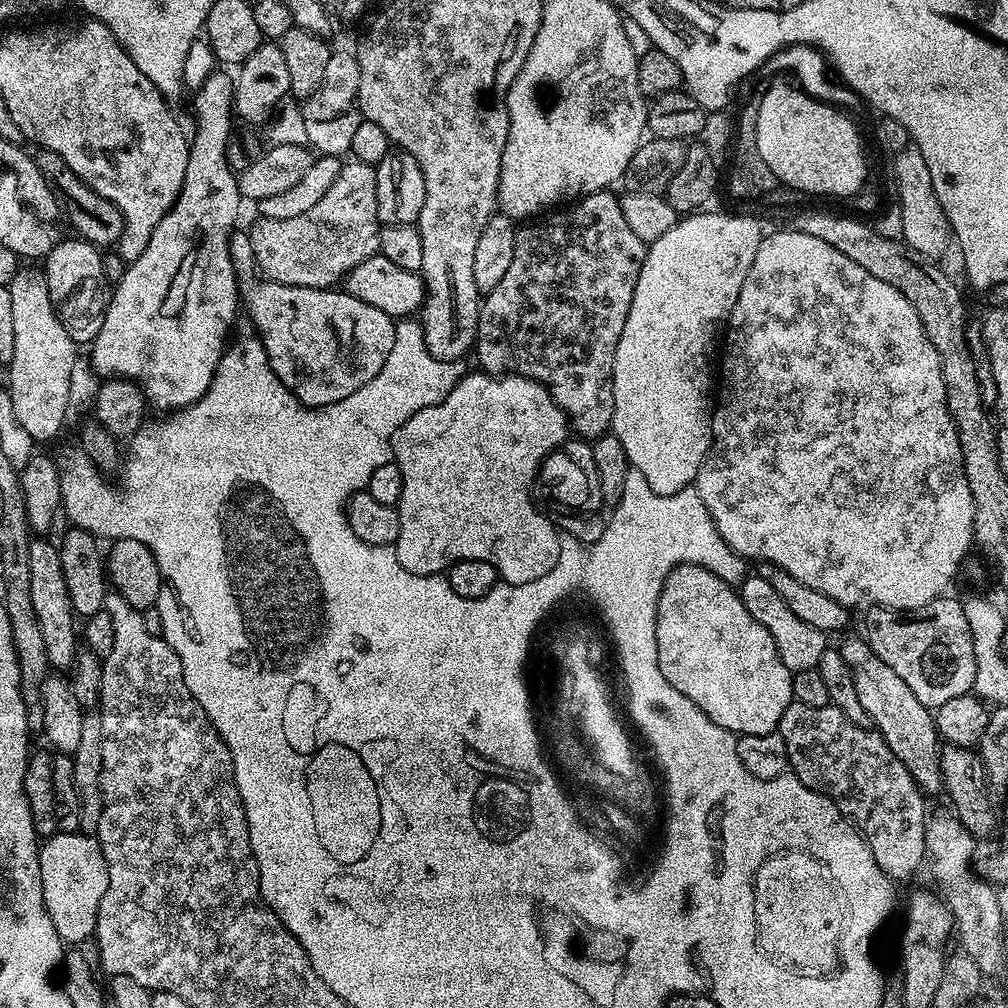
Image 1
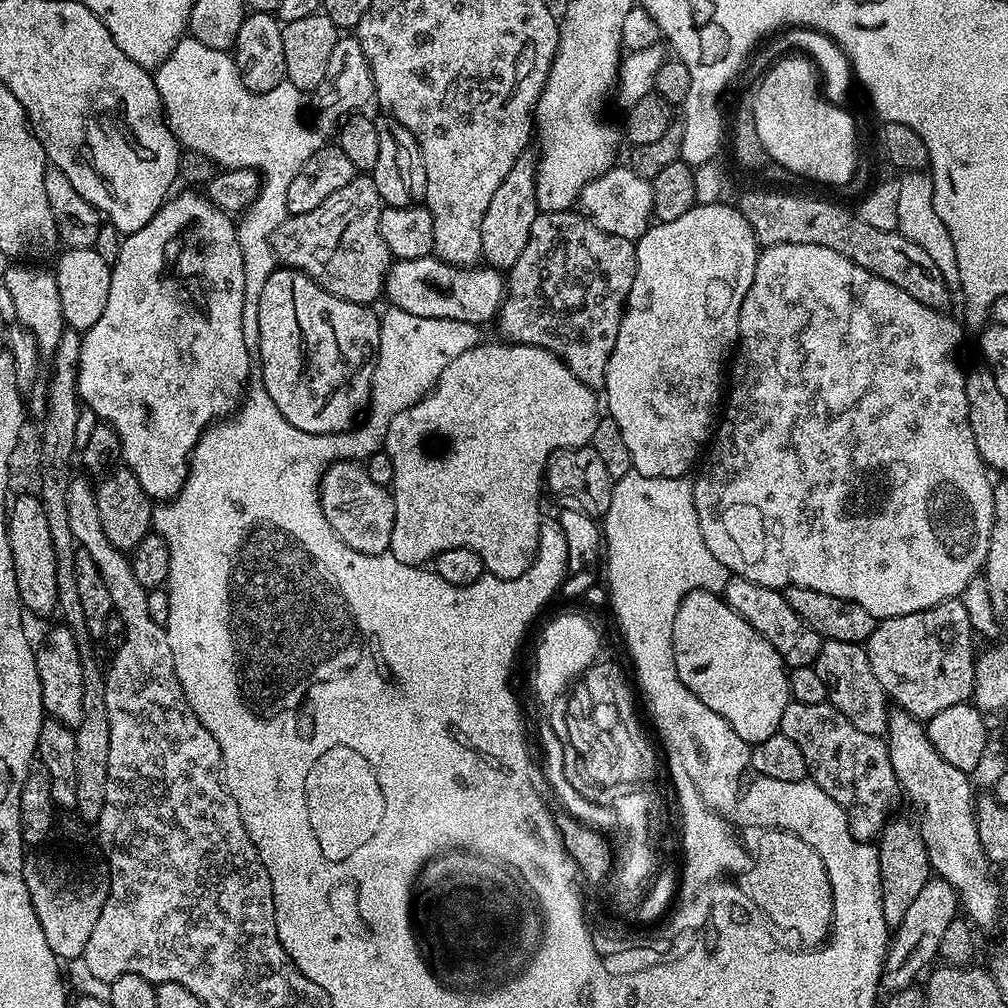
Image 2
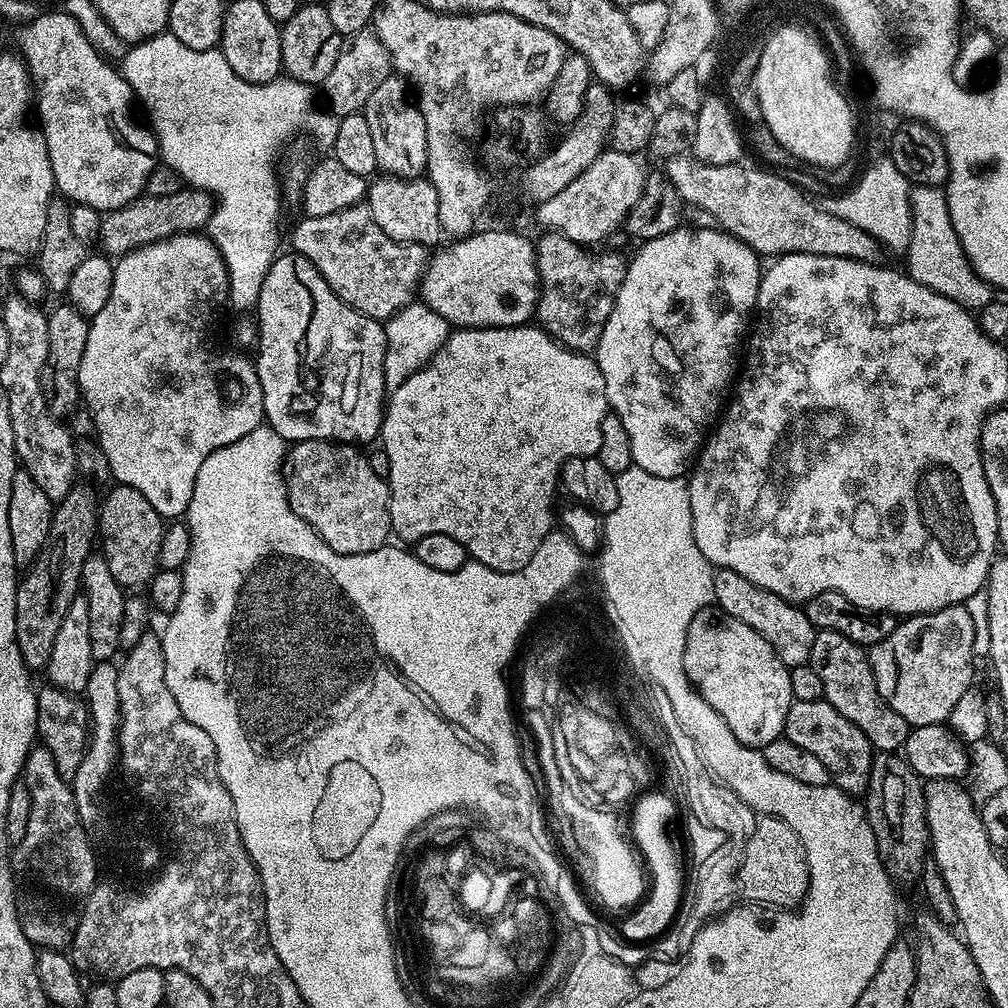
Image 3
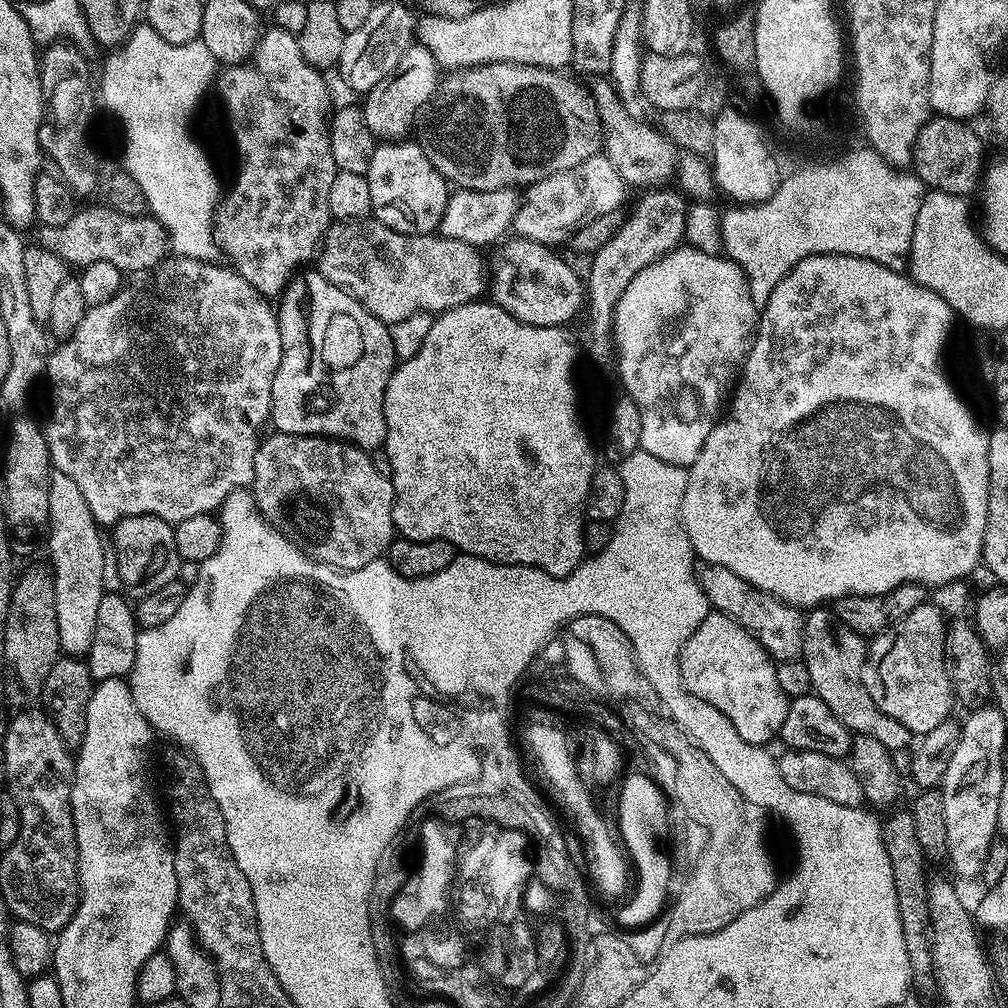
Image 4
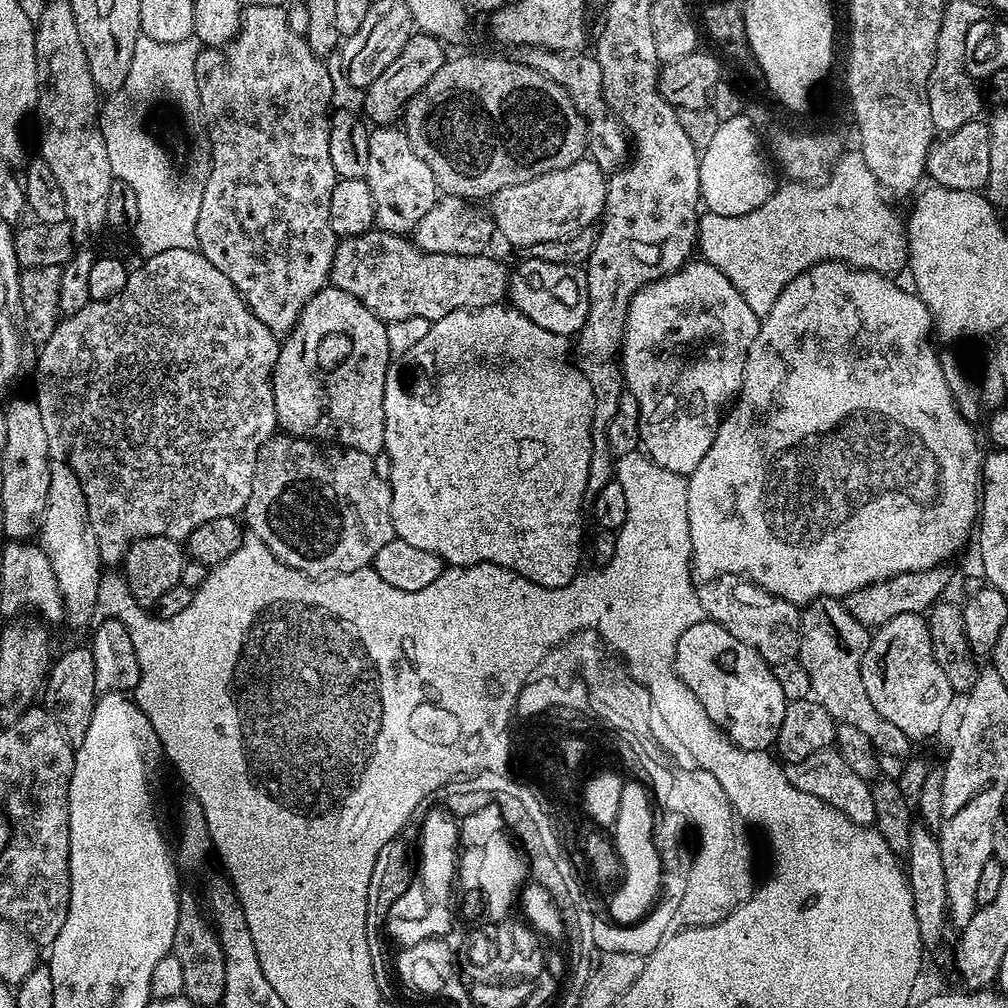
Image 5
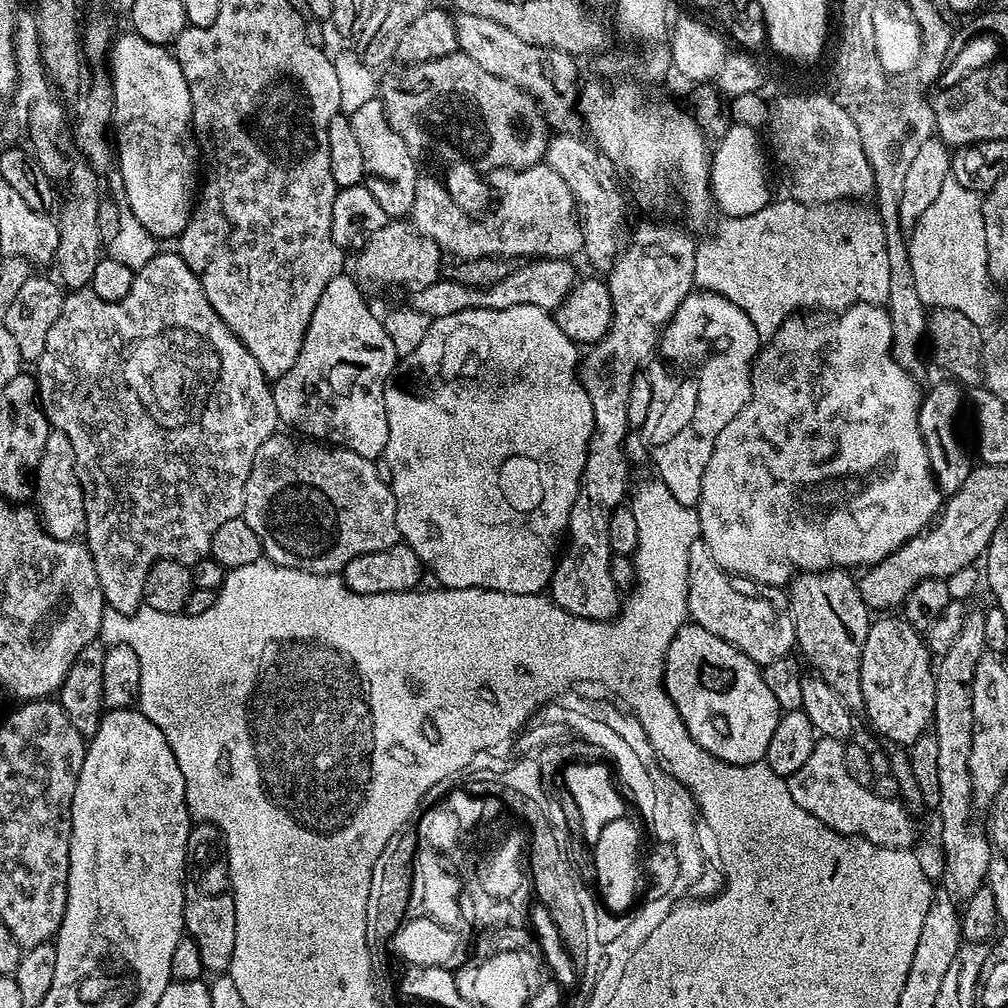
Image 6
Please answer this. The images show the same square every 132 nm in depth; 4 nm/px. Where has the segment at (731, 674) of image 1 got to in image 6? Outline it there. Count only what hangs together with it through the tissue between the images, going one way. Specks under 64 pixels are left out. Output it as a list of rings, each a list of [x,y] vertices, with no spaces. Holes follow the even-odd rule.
[[[686,622],[674,634],[670,650],[666,650],[663,686],[702,750],[731,764],[758,764],[764,760],[782,713],[766,686],[761,665],[746,658],[742,650],[718,638],[718,634],[710,634],[700,624]]]

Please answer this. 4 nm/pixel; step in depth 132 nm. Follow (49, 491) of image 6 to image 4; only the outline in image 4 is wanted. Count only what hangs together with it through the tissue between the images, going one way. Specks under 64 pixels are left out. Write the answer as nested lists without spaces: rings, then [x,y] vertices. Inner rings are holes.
[[[58,471],[52,472],[50,478],[50,514],[48,515],[48,523],[46,525],[46,532],[49,532],[48,536],[48,548],[52,551],[52,561],[50,561],[51,567],[54,569],[52,577],[54,578],[54,602],[56,603],[56,609],[58,610],[58,638],[60,639],[59,651],[68,658],[84,658],[87,657],[90,650],[90,642],[94,642],[94,621],[98,618],[98,605],[102,602],[104,593],[106,591],[106,585],[104,585],[104,548],[106,552],[106,544],[100,541],[101,529],[96,523],[96,519],[90,514],[90,506],[86,506],[86,498],[82,498],[82,493],[78,491],[78,486],[72,479],[66,478],[66,474],[62,474]]]

